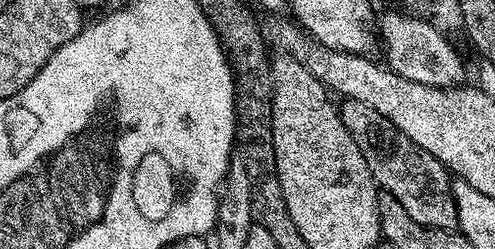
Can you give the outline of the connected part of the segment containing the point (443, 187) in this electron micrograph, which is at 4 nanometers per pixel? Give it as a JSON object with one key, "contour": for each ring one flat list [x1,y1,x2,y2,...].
{"contour":[[345,99,339,105,340,117,350,130,354,142,358,142,358,150,362,150,362,158,366,158,366,166,370,166,370,174,376,179,377,185,383,191,394,194,398,202,423,228,435,230,438,228,456,228,456,203,452,197,452,180,447,168,438,158,426,154,406,134,394,126,378,110,370,110,357,100]]}

